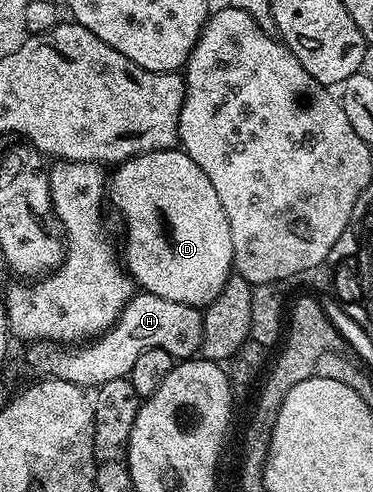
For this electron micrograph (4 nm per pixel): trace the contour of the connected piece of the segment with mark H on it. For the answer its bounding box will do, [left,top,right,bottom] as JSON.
[24,290,204,390]

